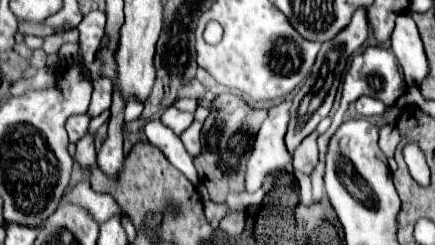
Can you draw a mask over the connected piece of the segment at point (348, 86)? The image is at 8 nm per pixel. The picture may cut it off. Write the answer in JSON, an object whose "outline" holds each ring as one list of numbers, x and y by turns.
{"outline":[[369,45,369,47,365,47,363,53,359,53,359,55,353,57,353,61,351,61,349,69,347,69,343,78,340,107,332,117,330,128,324,134,320,135,317,140,319,162,311,174,312,197,314,201,319,201,325,194,323,176,325,172,325,155,328,149,328,142,344,122,343,116,345,115,345,111,349,109,349,105,355,103,361,95,369,95,369,97,381,99,385,105,391,105,391,103,397,103,399,97,401,97,403,93,405,93,405,81,403,81,403,75,399,73,397,59,395,59,395,55,393,55,389,49,383,49,383,47,371,47,371,45]]}

